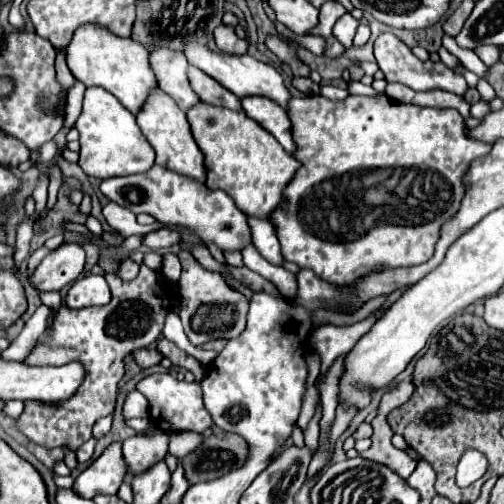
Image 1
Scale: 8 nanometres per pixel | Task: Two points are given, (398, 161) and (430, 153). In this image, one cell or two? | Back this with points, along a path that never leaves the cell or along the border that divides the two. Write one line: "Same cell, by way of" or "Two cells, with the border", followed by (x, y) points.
Same cell, by way of (414, 152)

